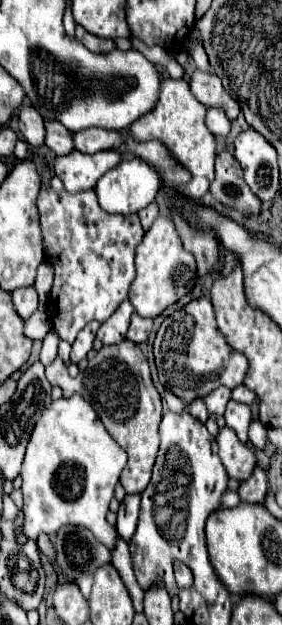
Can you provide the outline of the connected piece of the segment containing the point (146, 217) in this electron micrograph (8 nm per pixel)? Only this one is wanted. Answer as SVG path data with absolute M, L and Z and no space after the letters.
M155 201L151 205L147 205L143 211L139 211L139 219L141 219L141 225L145 231L151 227L151 223L157 219L157 215L159 215L159 209L157 209Z

